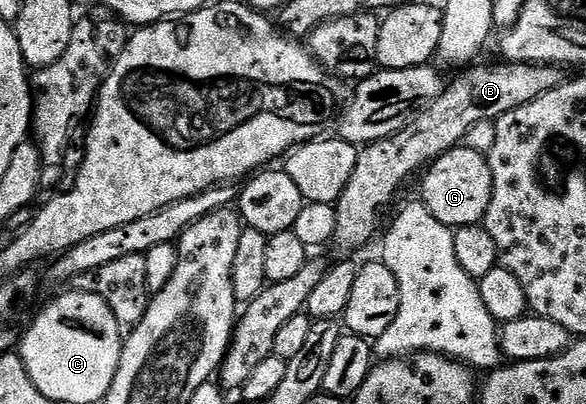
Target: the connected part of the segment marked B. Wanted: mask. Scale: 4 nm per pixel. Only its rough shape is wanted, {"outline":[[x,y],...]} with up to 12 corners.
{"outline":[[561,66],[460,75],[403,130],[359,149],[335,247],[377,239],[402,185],[476,124],[560,88]]}

